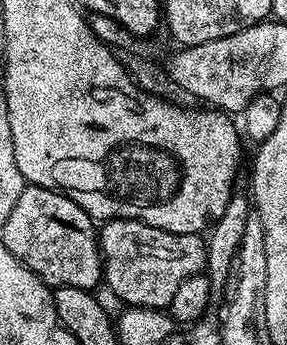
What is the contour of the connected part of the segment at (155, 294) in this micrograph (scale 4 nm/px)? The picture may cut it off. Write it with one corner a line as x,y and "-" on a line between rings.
112,218
98,227
99,255
103,257
103,281
117,292
128,307
144,306
150,310
170,307
177,287
189,276
200,273
207,265
207,247
199,234
174,234
161,228
153,228
132,218

